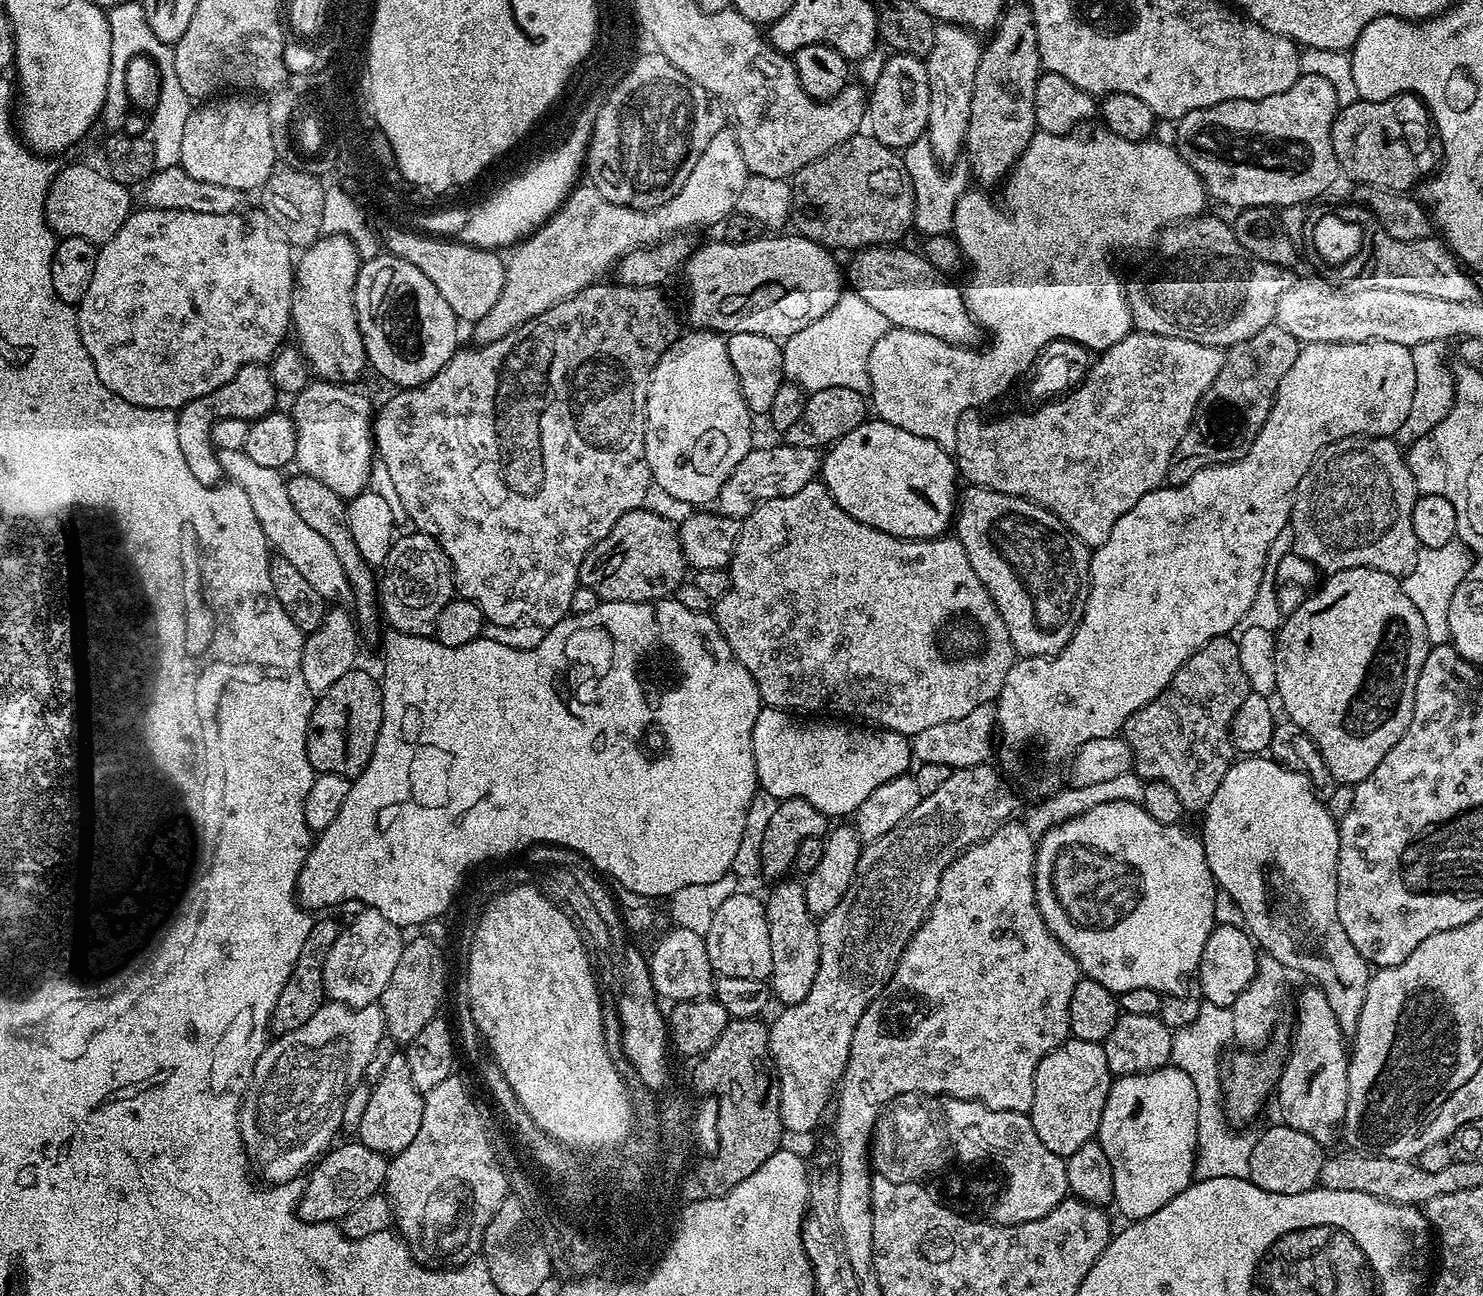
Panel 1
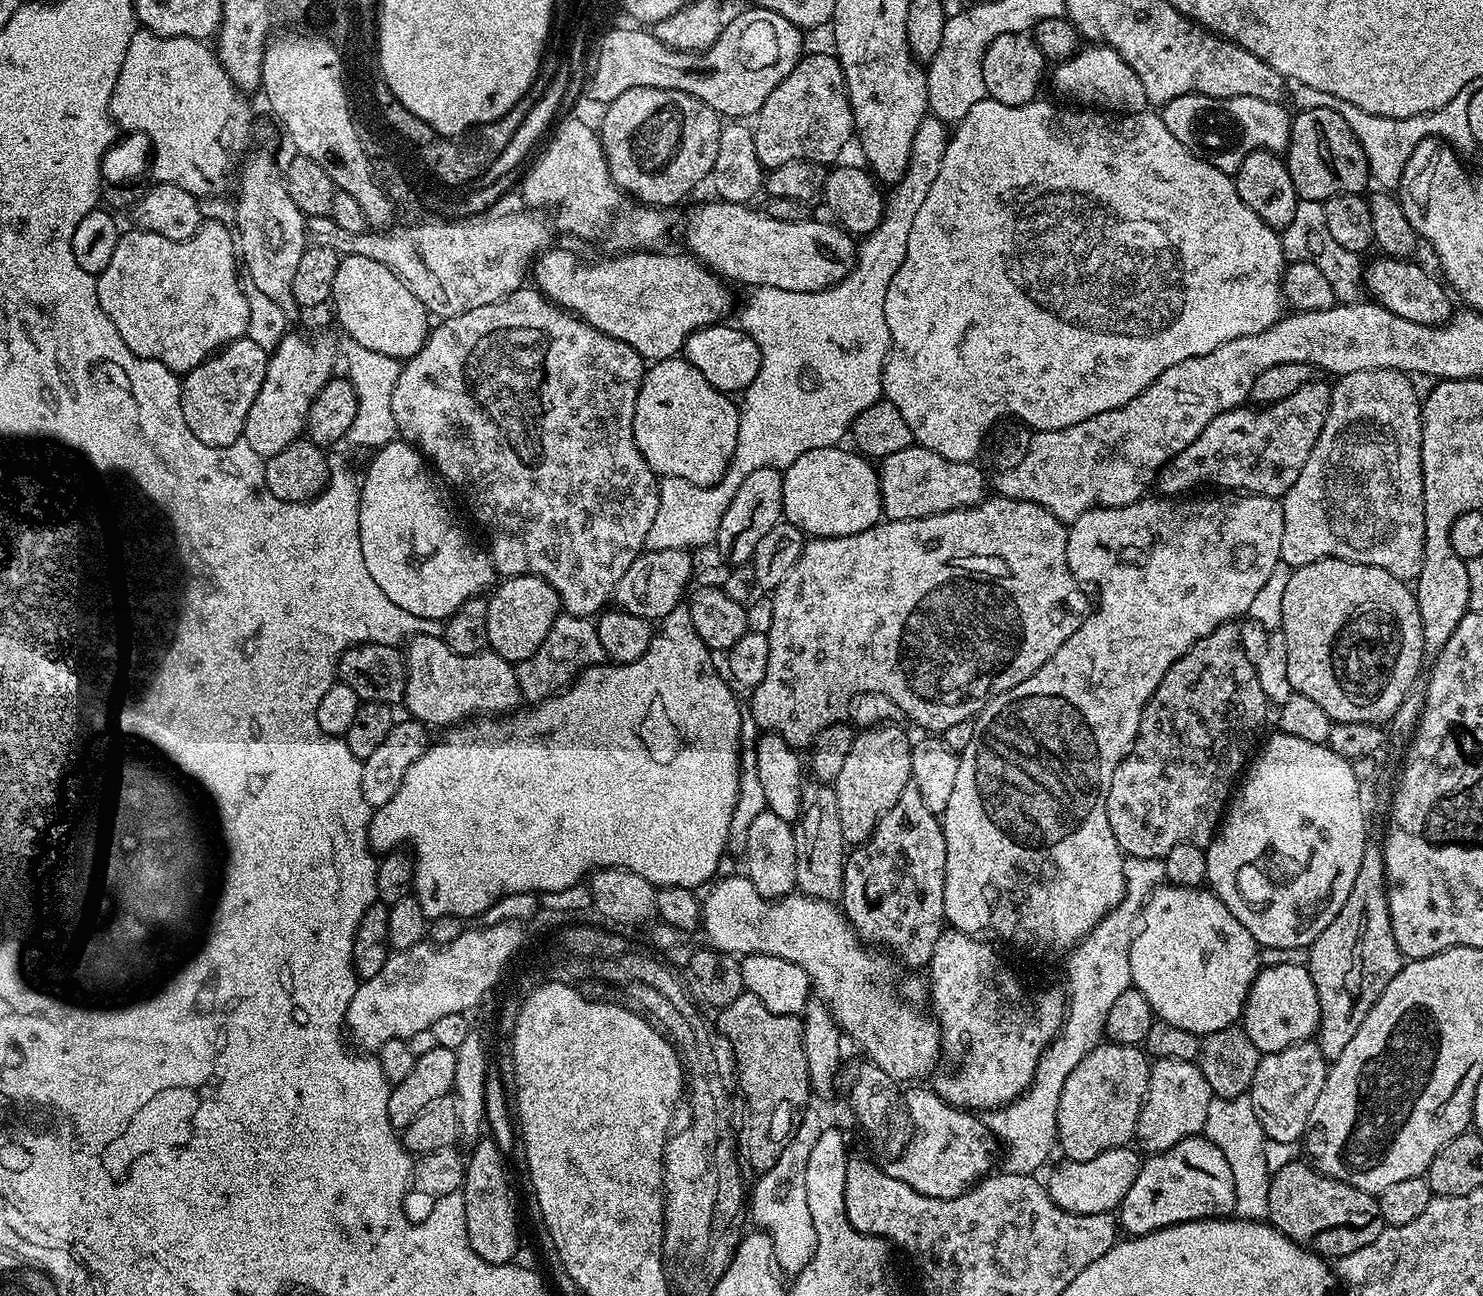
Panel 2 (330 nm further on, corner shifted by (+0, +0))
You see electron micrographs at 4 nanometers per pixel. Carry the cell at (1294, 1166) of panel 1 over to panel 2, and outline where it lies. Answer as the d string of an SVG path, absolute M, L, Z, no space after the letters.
M1300 1158L1272 1173L1268 1220L1295 1244L1325 1258L1349 1256L1362 1246L1370 1246L1386 1226L1373 1193L1330 1178Z

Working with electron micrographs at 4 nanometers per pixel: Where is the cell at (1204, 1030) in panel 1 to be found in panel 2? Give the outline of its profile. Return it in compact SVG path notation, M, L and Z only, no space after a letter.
M1247 1095L1212 1099L1202 1132L1211 1144L1226 1154L1226 1162L1230 1162L1230 1174L1234 1174L1235 1215L1241 1220L1267 1221L1272 1181L1272 1172L1266 1164L1266 1144L1269 1139L1262 1130L1262 1122L1258 1122L1258 1114L1254 1114L1251 1099Z

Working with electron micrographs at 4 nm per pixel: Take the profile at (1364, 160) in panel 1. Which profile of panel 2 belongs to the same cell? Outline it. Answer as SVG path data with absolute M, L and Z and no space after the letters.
M1305 108L1293 115L1286 163L1300 200L1323 202L1347 192L1360 194L1370 184L1368 156L1364 147L1358 142L1354 130L1346 126L1346 118L1342 118L1342 114L1334 114L1334 110Z

